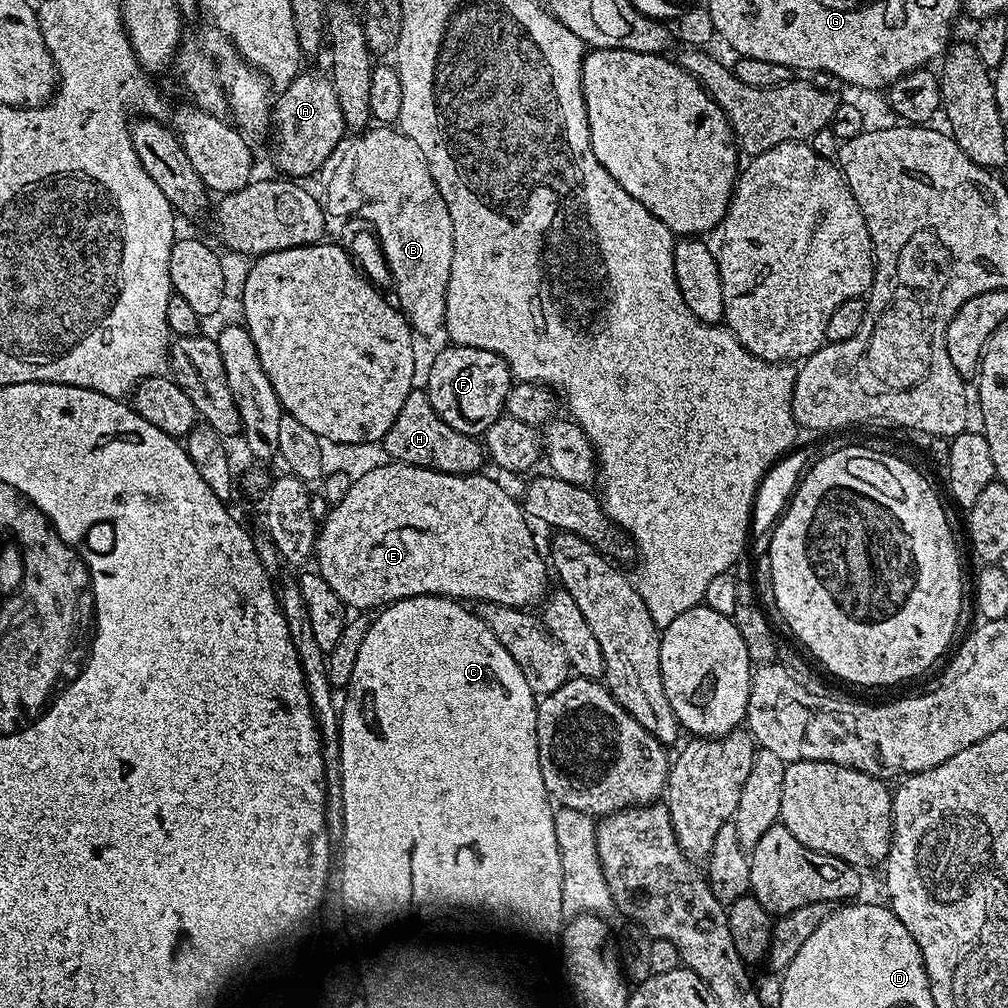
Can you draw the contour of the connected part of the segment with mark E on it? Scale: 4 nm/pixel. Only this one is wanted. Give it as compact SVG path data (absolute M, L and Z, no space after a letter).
M383 462L377 468L364 472L355 477L347 491L346 496L337 504L331 505L328 515L321 519L318 524L318 531L315 538L314 564L315 571L319 572L322 578L326 578L330 590L342 598L342 602L352 610L379 610L396 600L405 600L411 596L447 596L461 602L502 603L506 606L527 609L530 604L543 601L549 591L548 576L550 580L550 568L540 557L536 549L536 540L532 537L533 525L526 515L521 501L516 500L496 480L491 480L485 474L467 472L464 476L439 472L429 468L419 468L413 464L398 464L395 462Z

